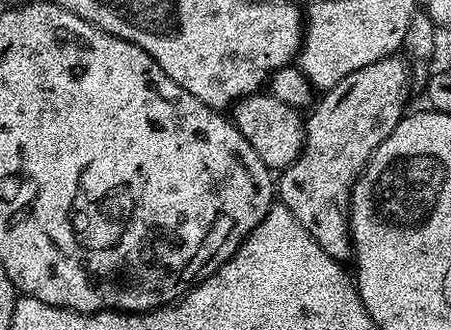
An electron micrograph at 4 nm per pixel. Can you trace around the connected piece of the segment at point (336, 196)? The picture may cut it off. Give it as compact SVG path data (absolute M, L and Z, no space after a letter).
M393 55L356 70L329 88L323 94L325 96L317 100L311 110L312 115L309 114L306 119L305 145L296 162L281 172L276 185L279 202L293 213L298 223L308 230L324 253L341 263L349 262L353 258L350 205L354 182L366 168L366 163L375 149L391 135L392 129L406 113L404 107L408 89L412 87L412 73L409 64L406 65L399 57L401 56Z

